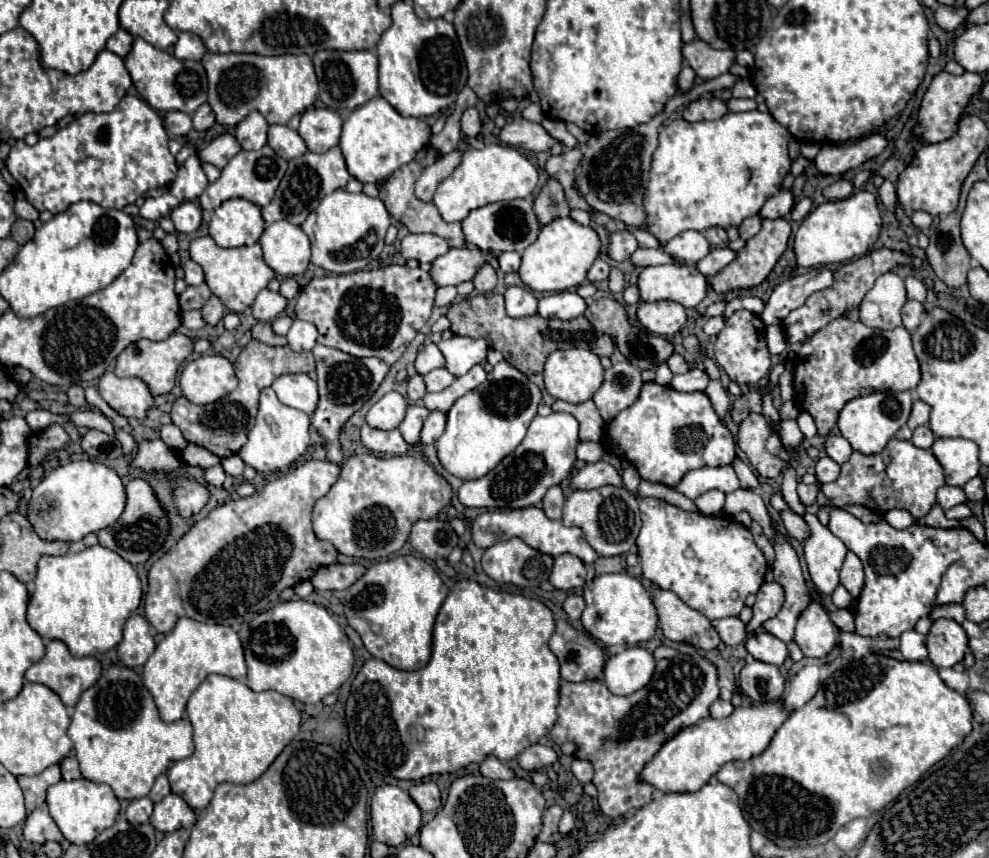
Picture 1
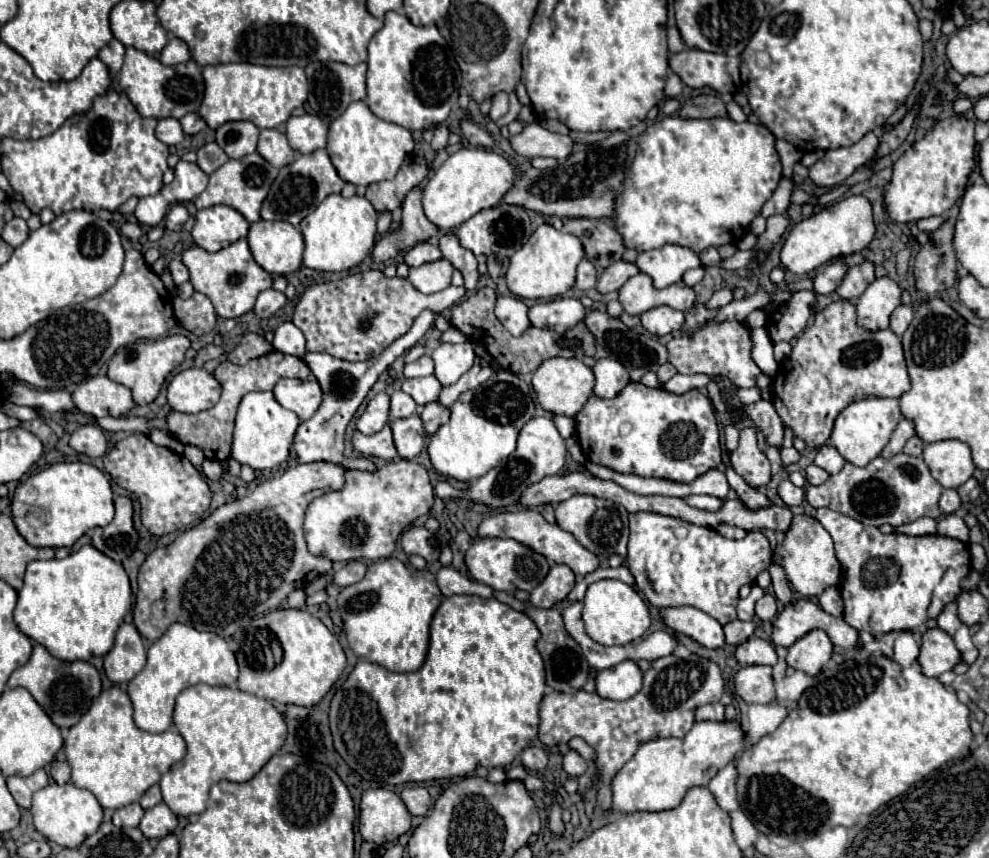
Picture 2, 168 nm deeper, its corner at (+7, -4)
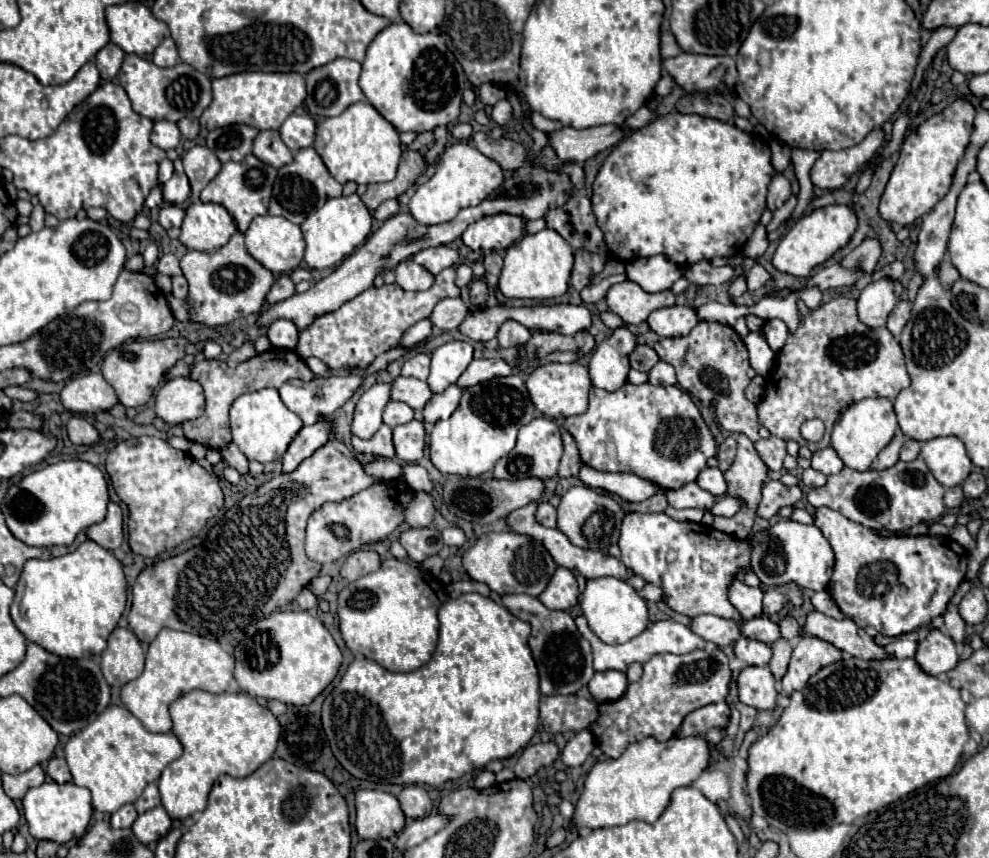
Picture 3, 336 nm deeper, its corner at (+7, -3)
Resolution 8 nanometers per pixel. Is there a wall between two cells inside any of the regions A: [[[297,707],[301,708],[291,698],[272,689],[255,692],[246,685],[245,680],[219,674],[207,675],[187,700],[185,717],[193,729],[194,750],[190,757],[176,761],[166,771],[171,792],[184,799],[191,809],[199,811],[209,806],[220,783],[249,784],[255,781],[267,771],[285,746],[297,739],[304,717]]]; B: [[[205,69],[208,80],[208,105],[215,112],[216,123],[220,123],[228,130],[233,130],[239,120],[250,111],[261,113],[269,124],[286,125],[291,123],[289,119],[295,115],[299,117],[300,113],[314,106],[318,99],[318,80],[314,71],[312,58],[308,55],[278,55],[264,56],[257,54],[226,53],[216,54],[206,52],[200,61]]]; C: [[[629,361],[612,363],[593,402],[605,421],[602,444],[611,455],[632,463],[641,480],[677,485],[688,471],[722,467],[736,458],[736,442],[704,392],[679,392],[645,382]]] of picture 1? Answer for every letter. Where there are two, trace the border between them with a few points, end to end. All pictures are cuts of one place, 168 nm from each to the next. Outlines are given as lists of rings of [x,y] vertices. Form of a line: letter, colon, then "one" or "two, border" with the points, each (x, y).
A: one
B: one
C: two, border (643, 382), (636, 399), (605, 424)

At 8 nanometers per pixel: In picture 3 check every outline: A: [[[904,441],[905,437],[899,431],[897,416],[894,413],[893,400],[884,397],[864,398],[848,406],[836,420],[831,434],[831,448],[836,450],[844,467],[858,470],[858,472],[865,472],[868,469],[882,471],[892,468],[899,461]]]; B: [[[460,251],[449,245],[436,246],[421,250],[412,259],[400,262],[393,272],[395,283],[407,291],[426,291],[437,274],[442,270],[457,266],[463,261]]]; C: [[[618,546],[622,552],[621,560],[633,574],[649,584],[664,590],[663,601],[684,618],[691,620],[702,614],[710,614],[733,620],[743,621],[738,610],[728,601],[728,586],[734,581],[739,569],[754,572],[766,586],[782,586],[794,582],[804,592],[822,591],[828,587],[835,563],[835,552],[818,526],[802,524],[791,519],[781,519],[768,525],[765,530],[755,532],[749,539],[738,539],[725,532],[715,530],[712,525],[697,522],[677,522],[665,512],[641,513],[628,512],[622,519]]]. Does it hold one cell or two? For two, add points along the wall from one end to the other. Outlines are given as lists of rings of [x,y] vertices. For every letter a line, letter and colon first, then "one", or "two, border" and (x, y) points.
A: two, border (898, 430), (875, 456), (871, 462), (871, 468)
B: two, border (410, 259), (419, 263), (435, 276)
C: two, border (748, 539), (751, 548), (749, 553), (751, 569)

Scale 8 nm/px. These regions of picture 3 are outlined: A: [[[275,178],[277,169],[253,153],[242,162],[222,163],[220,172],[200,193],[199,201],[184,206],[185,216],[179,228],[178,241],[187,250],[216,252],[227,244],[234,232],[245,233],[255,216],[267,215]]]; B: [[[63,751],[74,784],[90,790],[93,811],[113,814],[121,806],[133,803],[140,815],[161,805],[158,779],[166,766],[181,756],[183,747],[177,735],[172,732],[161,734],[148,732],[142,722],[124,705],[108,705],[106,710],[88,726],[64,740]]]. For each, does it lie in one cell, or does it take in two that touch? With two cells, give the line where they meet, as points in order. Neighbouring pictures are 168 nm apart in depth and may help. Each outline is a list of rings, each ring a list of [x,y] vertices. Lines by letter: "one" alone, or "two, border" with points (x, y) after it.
A: two, border (199, 201), (219, 203), (233, 219), (237, 230)
B: two, border (156, 783), (151, 782), (132, 802)

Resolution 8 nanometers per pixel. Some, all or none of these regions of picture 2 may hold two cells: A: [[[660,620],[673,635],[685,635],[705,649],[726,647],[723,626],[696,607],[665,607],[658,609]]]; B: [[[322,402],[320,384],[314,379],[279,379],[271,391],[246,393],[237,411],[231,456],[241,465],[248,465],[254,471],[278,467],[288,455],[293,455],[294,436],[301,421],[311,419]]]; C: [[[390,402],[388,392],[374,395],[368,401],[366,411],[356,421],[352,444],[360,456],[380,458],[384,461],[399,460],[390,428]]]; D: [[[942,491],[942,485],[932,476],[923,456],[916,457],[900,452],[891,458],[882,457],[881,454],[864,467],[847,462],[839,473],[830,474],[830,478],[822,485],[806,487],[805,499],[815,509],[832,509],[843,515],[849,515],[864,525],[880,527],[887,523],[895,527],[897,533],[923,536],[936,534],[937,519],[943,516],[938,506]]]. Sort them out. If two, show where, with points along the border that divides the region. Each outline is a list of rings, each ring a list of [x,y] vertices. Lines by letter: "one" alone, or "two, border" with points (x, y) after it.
A: one
B: two, border (271, 392), (280, 404), (291, 410), (301, 420)
C: two, border (388, 424), (385, 424), (372, 434), (363, 434), (356, 430)
D: two, border (936, 520), (928, 516), (922, 516), (895, 527)

